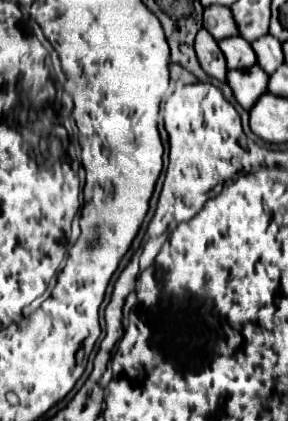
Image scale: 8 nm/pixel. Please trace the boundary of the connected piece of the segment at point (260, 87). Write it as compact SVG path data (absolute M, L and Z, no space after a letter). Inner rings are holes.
M254 65L250 69L230 71L228 85L232 87L236 101L246 111L250 111L256 105L256 101L268 91L268 75L258 65Z

